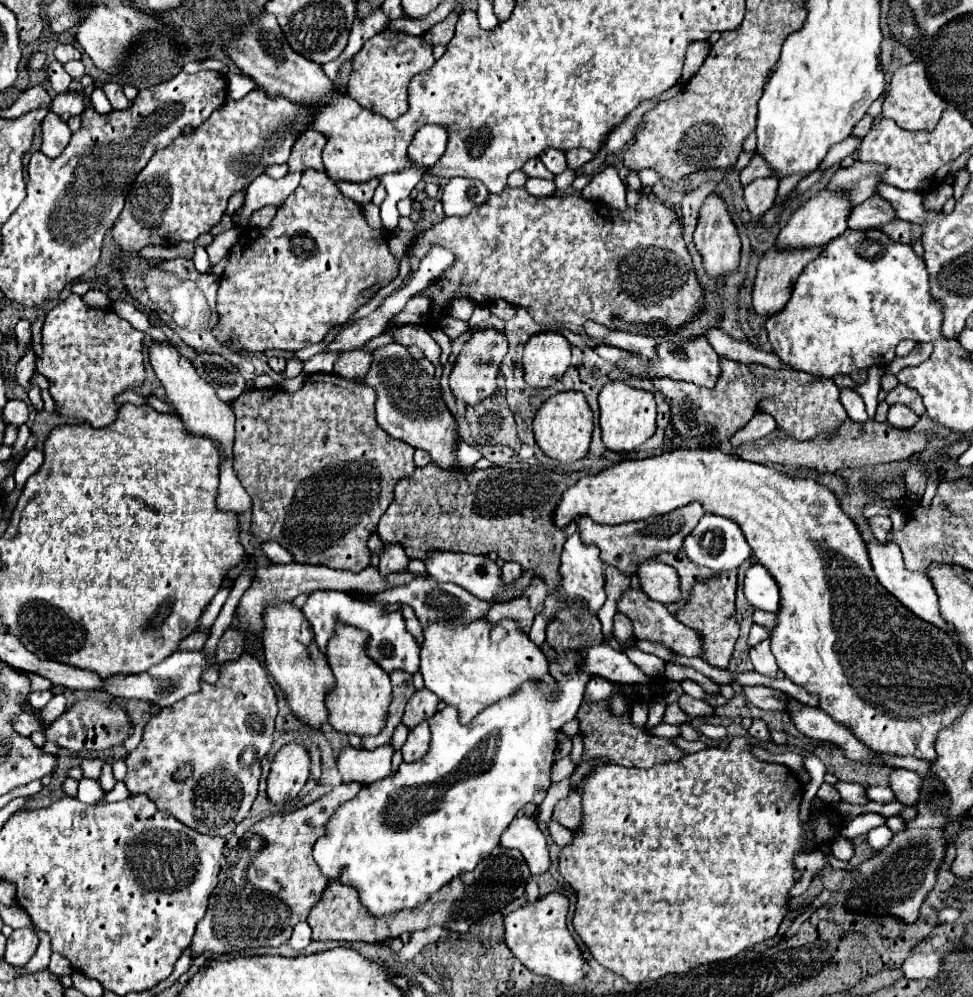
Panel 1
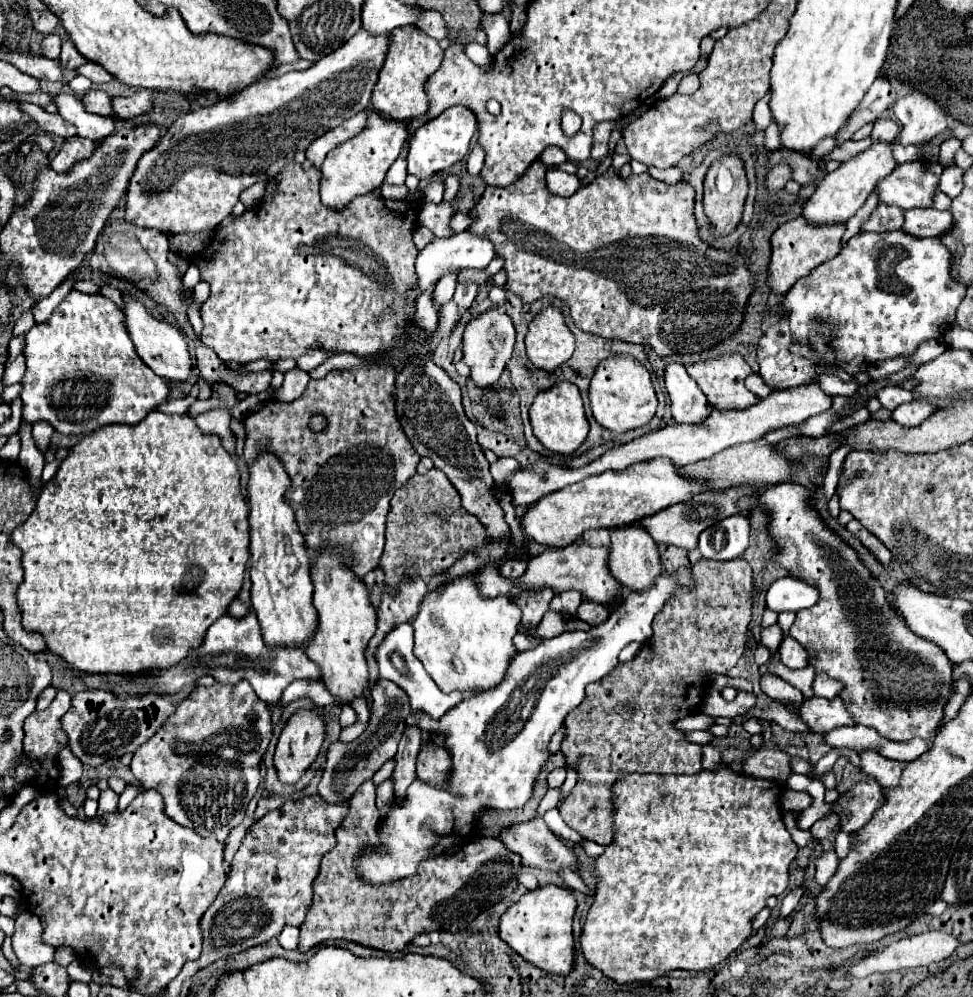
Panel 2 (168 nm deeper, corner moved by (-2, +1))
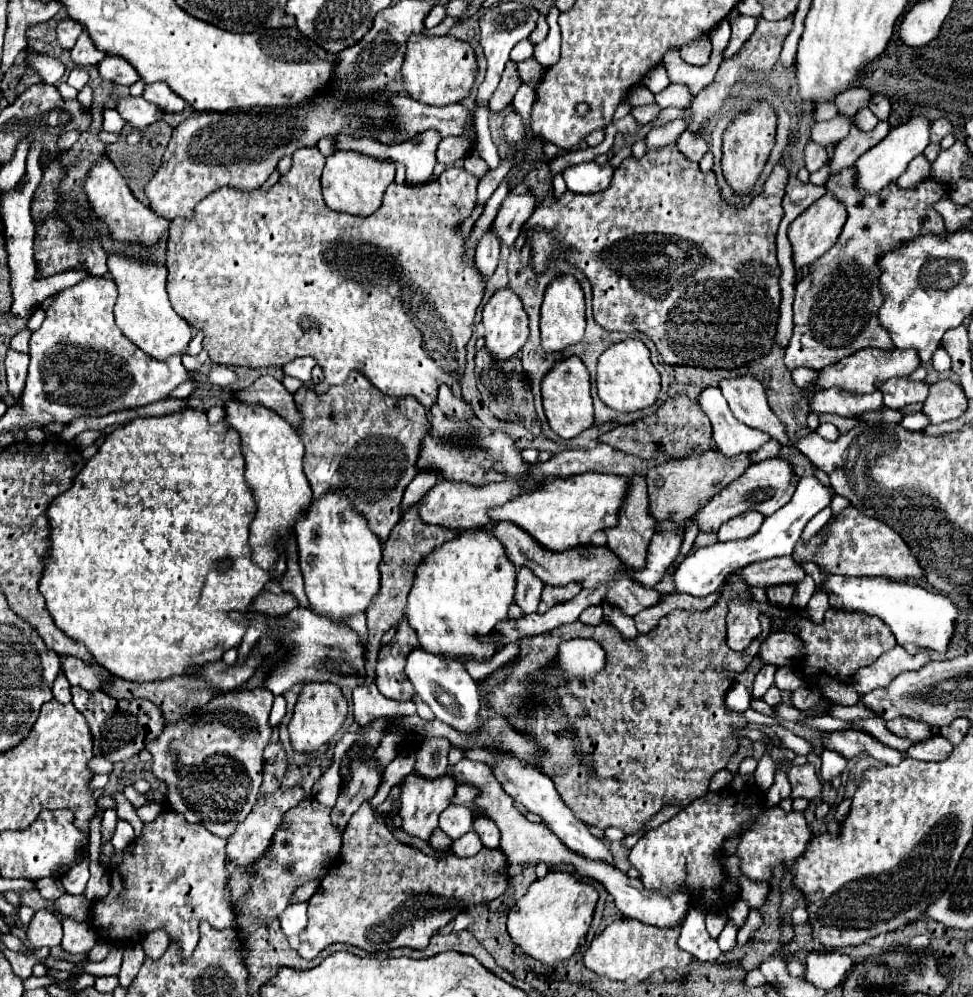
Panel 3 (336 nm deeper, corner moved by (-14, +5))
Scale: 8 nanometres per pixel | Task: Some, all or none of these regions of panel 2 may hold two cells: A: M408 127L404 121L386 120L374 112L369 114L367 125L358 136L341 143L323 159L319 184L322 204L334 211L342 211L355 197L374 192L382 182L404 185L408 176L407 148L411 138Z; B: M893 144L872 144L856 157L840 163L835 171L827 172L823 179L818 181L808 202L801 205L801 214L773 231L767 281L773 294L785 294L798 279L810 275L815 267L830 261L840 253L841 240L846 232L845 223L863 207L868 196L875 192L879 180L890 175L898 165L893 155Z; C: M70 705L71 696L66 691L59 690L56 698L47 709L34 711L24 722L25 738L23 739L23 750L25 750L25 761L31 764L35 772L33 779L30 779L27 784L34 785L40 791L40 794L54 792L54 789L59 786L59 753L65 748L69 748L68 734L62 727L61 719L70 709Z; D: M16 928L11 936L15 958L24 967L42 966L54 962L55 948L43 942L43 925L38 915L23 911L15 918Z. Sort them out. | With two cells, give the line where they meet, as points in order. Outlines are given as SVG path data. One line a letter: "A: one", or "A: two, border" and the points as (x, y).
A: two, border (408, 140), (402, 145), (400, 153), (385, 173), (384, 181)
B: two, border (800, 215), (815, 225), (831, 224), (836, 221), (844, 224)
C: one
D: one

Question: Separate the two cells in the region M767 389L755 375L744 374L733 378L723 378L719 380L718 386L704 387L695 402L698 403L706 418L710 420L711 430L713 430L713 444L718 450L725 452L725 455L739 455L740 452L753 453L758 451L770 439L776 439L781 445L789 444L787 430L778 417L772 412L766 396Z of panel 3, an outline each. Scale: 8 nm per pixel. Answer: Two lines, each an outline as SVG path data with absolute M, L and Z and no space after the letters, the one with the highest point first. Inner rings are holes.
M744 374L719 380L720 392L728 402L735 419L754 429L762 430L781 445L789 444L787 430L772 412L764 385L755 375Z
M704 387L695 402L710 420L714 446L725 452L725 455L757 452L770 441L771 436L765 431L754 429L735 419L719 387Z

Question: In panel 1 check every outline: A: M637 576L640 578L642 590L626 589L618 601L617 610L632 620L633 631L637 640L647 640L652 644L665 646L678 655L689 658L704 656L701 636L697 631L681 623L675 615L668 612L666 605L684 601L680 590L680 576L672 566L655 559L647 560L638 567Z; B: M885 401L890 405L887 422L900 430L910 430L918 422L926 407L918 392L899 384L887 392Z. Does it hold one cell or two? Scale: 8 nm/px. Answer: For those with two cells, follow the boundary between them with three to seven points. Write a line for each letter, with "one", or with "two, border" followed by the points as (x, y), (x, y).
A: two, border (641, 591), (655, 601), (660, 601), (665, 605)
B: two, border (890, 406), (894, 403), (903, 403), (918, 417)

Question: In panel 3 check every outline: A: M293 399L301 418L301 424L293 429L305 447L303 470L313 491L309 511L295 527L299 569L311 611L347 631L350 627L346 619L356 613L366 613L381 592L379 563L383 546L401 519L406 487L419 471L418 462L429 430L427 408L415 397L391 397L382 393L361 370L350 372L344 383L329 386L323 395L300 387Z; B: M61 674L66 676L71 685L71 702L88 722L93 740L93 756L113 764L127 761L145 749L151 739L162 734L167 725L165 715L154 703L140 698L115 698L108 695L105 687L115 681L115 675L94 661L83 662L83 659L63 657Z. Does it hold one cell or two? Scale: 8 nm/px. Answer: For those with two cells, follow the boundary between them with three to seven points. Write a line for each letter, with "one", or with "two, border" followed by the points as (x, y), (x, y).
A: two, border (312, 501), (327, 493), (336, 493), (343, 497), (362, 515), (369, 530), (382, 546)
B: two, border (71, 686), (77, 685), (90, 691), (100, 690), (104, 692)

